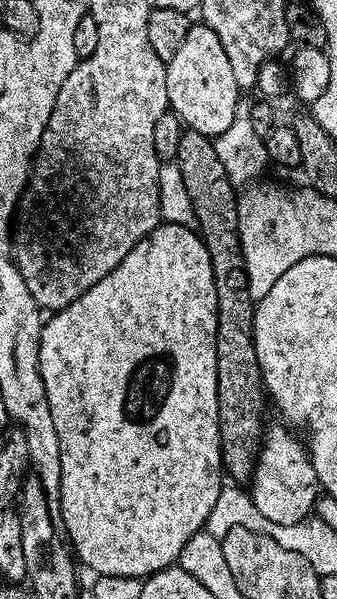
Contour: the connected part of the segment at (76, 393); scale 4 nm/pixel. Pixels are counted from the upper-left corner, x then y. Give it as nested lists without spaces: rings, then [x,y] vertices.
[[[161,223],[133,247],[130,255],[126,255],[126,259],[122,259],[122,263],[118,263],[118,267],[114,267],[106,279],[98,279],[90,291],[74,299],[74,303],[66,308],[55,310],[49,317],[52,318],[49,321],[47,318],[40,330],[38,363],[42,383],[46,387],[46,399],[50,403],[50,415],[54,415],[54,427],[60,440],[62,483],[58,517],[59,520],[60,517],[64,520],[63,532],[67,544],[78,558],[79,564],[83,568],[85,565],[86,568],[93,569],[93,574],[147,579],[179,562],[182,547],[186,547],[190,535],[201,532],[207,526],[210,510],[214,508],[222,484],[216,370],[218,299],[214,291],[214,271],[204,241],[195,228]]]

